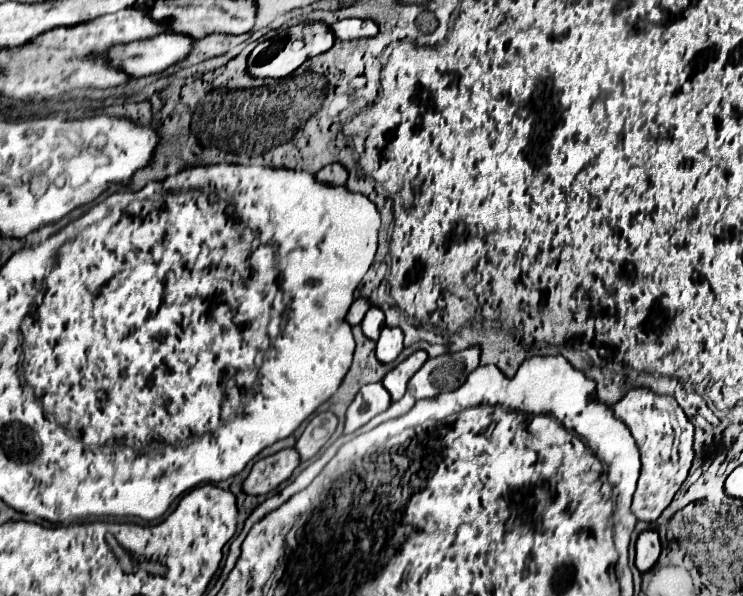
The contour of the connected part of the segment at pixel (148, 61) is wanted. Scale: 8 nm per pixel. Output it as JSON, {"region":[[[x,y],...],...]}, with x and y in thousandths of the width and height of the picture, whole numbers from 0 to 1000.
{"region":[[[221,54],[210,60],[210,67],[194,67],[194,74],[167,74],[167,81],[153,81],[151,101],[156,101],[156,107],[162,107],[162,114],[167,114],[178,128],[202,128],[202,124],[221,121],[226,111],[237,104],[250,101],[253,91],[261,84],[261,74],[264,74],[264,64],[253,57]]]}

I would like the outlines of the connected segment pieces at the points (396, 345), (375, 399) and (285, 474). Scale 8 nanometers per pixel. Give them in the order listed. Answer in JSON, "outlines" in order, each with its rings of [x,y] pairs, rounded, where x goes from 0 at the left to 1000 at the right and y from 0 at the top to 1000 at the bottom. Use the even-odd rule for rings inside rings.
{"outlines":[[[[517,547],[511,557],[511,567],[506,574],[506,597],[511,607],[522,611],[530,607],[533,597],[541,591],[541,570],[544,570],[544,557],[538,550],[525,550]]],[[[514,641],[493,644],[490,651],[485,651],[485,658],[479,661],[476,674],[466,691],[463,728],[482,721],[493,708],[498,708],[503,698],[514,695],[525,678],[528,678],[525,658],[514,648]]],[[[385,752],[355,772],[347,772],[339,782],[336,799],[328,805],[328,826],[339,832],[361,829],[382,805],[388,805],[393,792],[401,785],[401,779],[404,779],[404,762],[398,752]]]]}

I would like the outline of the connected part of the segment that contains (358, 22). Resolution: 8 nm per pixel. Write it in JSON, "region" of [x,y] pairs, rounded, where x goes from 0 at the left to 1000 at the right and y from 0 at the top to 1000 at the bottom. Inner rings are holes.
{"region":[[[466,30],[447,44],[447,54],[455,67],[476,67],[476,64],[498,64],[509,57],[509,40],[487,30]]]}

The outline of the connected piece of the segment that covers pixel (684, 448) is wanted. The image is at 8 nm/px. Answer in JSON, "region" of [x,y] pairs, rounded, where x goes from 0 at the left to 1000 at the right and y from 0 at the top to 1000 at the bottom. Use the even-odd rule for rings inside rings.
{"region":[[[848,651],[821,685],[848,718],[864,768],[864,792],[853,826],[851,856],[859,872],[880,876],[904,842],[907,829],[926,799],[934,768],[934,715],[904,664],[883,664],[875,651]]]}

